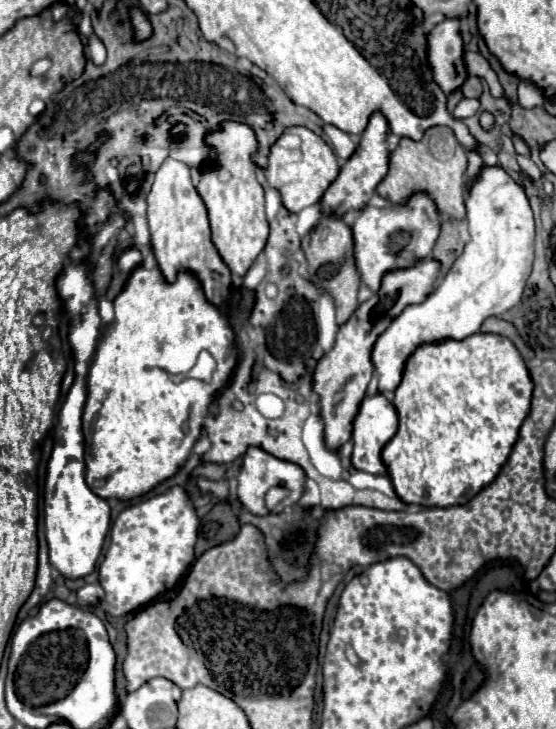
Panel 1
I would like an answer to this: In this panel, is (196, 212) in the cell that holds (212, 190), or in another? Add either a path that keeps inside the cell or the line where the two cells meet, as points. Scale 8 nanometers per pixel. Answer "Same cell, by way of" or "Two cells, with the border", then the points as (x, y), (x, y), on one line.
Two cells, with the border (196, 188), (207, 207), (213, 244), (215, 244), (215, 248), (219, 251), (221, 258), (225, 261), (234, 277)

